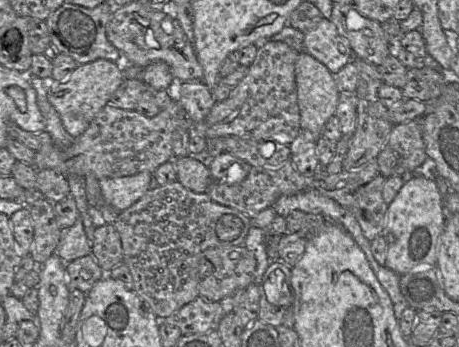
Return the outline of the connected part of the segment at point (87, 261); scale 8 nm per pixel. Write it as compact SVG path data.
M92 253L77 258L66 265L69 289L78 289L87 294L96 282L107 274L97 263Z

